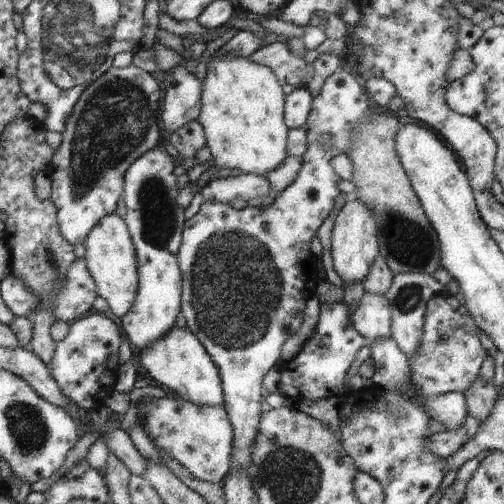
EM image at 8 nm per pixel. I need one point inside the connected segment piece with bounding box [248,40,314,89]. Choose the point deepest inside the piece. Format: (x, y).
(289, 69)

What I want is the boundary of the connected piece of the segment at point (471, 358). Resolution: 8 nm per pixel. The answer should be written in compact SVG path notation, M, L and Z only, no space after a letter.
M444 291L428 300L419 358L409 363L411 383L418 397L437 397L452 391L463 393L479 377L480 366L488 352L482 347L478 328L469 310Z

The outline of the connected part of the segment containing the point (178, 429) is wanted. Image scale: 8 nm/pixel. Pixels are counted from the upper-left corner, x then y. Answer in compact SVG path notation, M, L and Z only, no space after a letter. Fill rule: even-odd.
M180 396L144 398L137 404L137 424L158 451L179 460L196 478L220 483L231 463L233 428L224 405L199 405Z

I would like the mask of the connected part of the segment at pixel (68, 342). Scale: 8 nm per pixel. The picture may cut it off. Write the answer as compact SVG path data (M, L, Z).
M99 312L74 321L68 338L58 344L55 362L48 365L49 369L63 391L88 414L106 406L104 399L116 390L116 378L122 366L120 346L125 337L114 320Z

